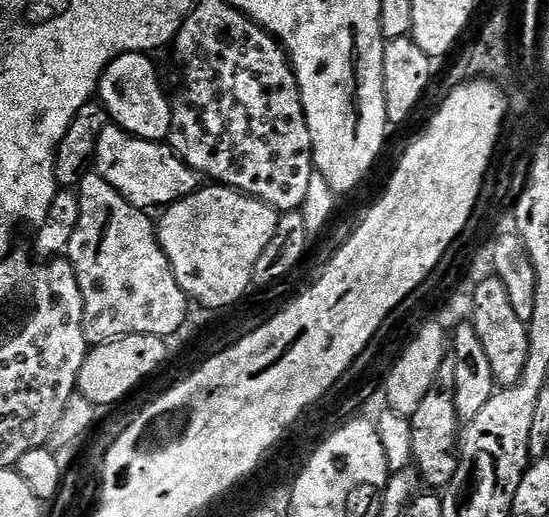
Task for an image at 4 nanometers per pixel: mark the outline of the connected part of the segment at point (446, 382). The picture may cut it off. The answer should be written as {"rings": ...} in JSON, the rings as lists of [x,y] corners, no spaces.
{"rings":[[[452,352],[445,353],[442,364],[426,392],[422,396],[422,404],[410,416],[412,423],[412,461],[420,471],[421,479],[432,488],[446,488],[454,476],[460,463],[460,435],[462,423],[455,408],[455,356]]]}

